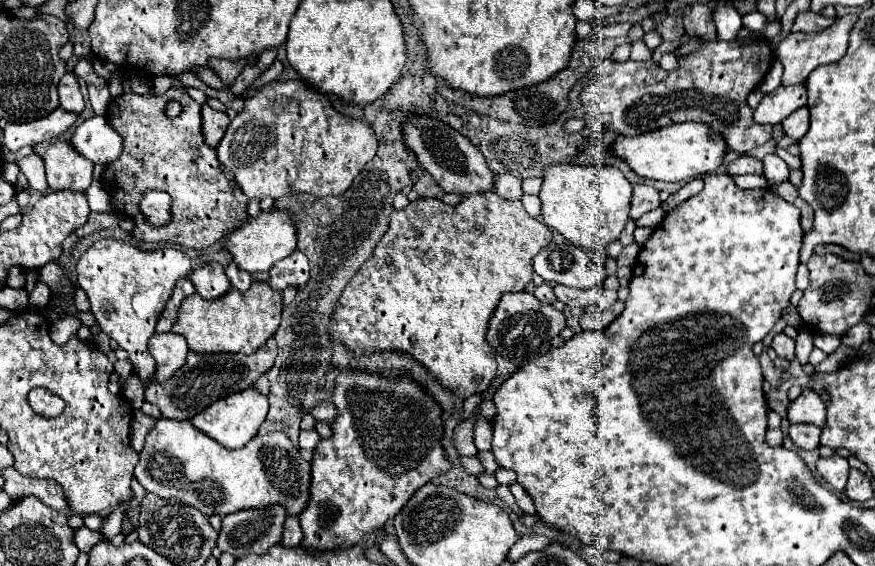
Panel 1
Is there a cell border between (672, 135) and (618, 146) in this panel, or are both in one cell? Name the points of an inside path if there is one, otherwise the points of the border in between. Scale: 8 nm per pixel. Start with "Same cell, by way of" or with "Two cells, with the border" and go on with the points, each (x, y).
Same cell, by way of (645, 143)

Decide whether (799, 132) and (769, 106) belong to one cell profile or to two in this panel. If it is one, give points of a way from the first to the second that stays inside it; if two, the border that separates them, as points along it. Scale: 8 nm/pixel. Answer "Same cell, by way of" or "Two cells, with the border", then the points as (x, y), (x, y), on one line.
Two cells, with the border (781, 124), (781, 122), (785, 120), (787, 116), (793, 114), (795, 110), (799, 110), (799, 108), (803, 108), (803, 106), (807, 105)

